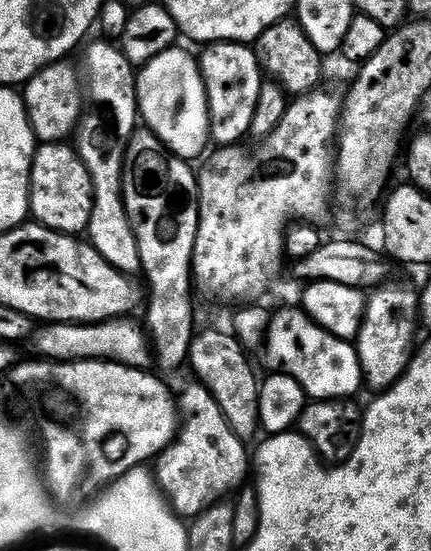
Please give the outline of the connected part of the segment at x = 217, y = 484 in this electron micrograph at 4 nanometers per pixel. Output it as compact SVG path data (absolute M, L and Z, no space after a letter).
M192 385L178 396L182 423L171 444L155 461L154 480L173 512L181 518L195 518L211 504L223 501L231 488L236 488L250 472L250 456L244 453L245 441L230 430L218 402L204 385Z

